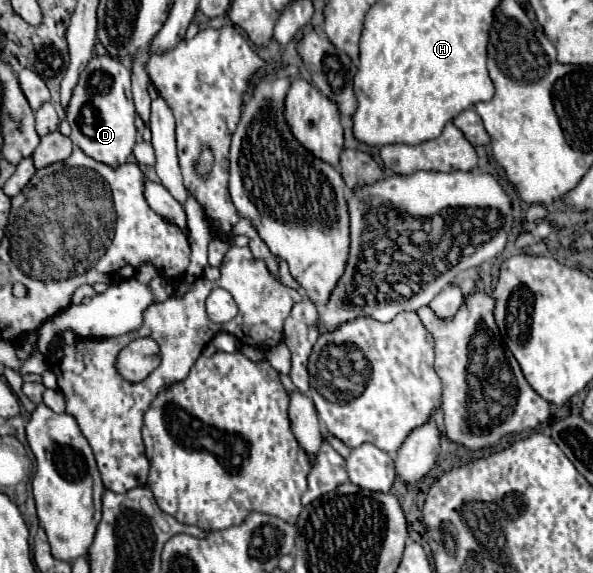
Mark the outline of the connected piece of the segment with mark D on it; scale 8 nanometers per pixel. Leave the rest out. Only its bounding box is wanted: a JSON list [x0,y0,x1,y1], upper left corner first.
[67,54,137,166]

